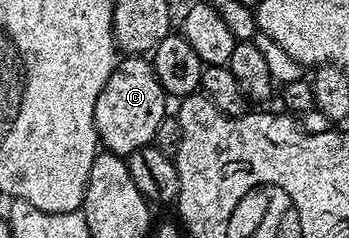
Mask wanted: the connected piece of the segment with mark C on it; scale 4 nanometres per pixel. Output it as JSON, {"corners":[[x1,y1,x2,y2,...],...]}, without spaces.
{"corners":[[124,55,109,74,109,82,97,94,95,129,100,145,116,156,128,157,133,150,146,148,154,141,157,126,169,115,169,97,164,92,150,59]]}

